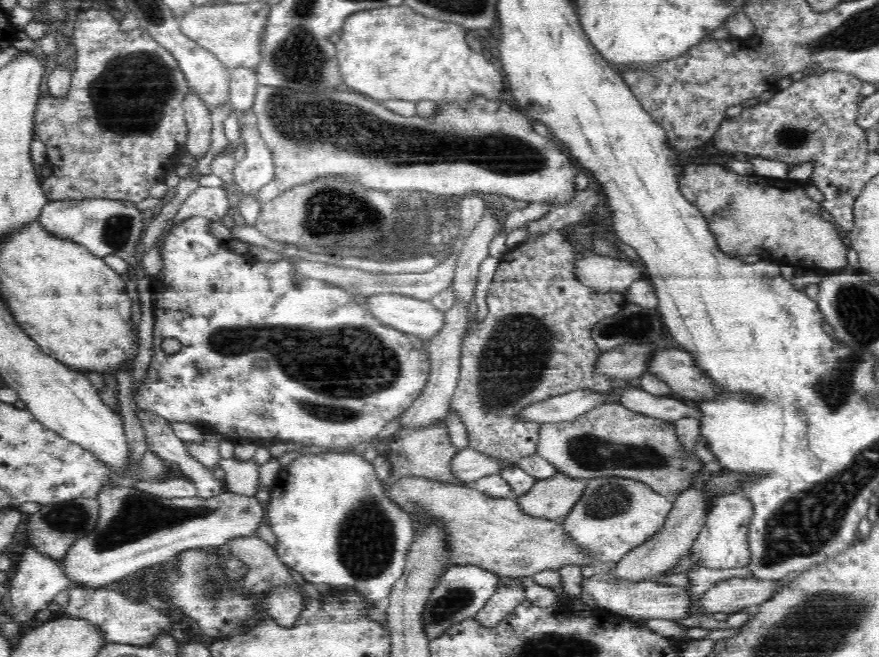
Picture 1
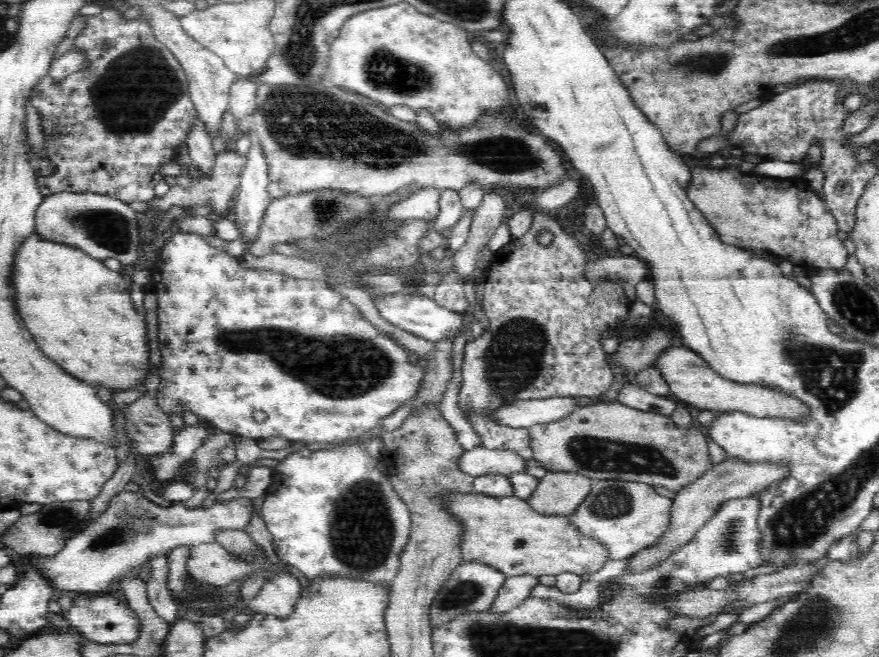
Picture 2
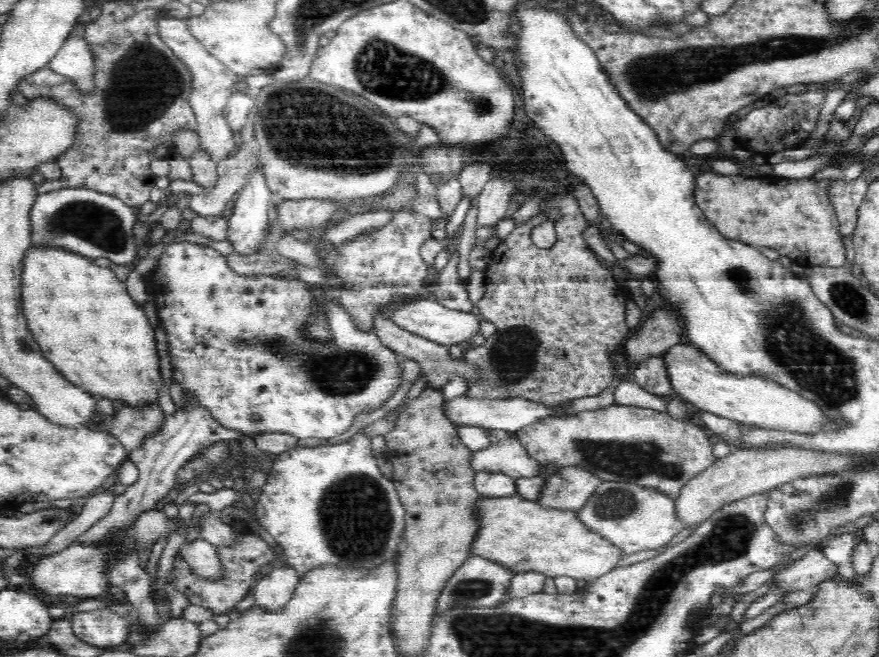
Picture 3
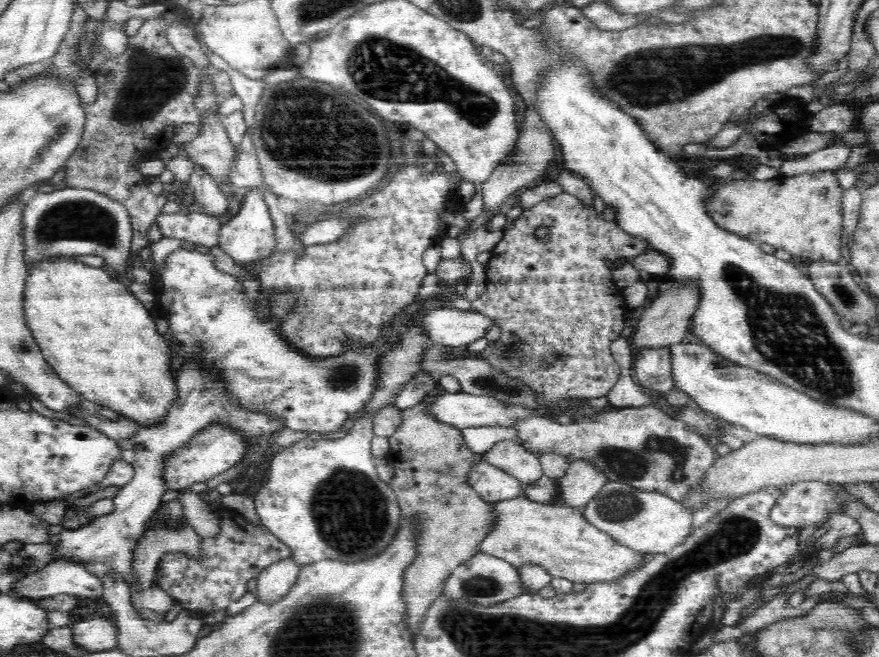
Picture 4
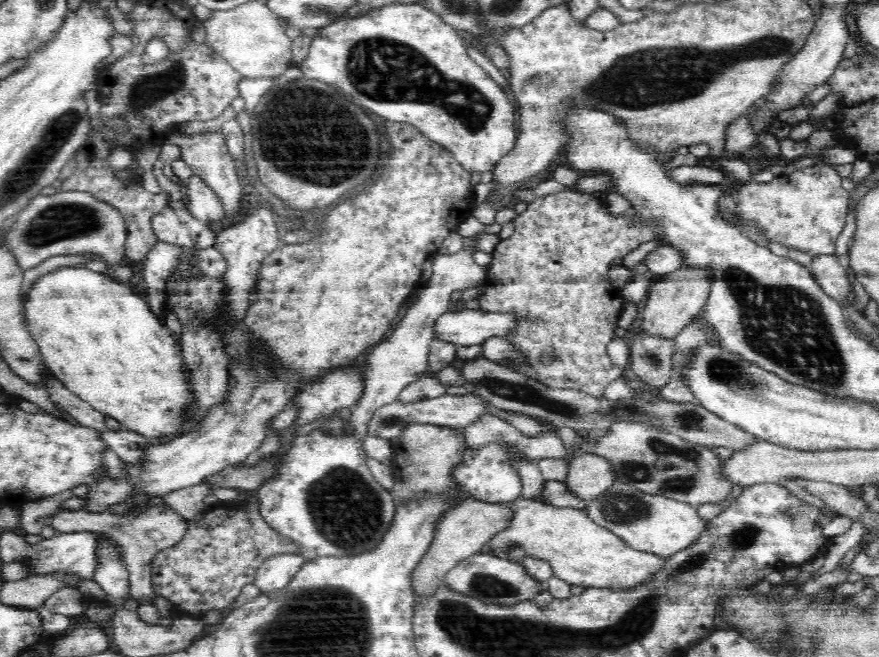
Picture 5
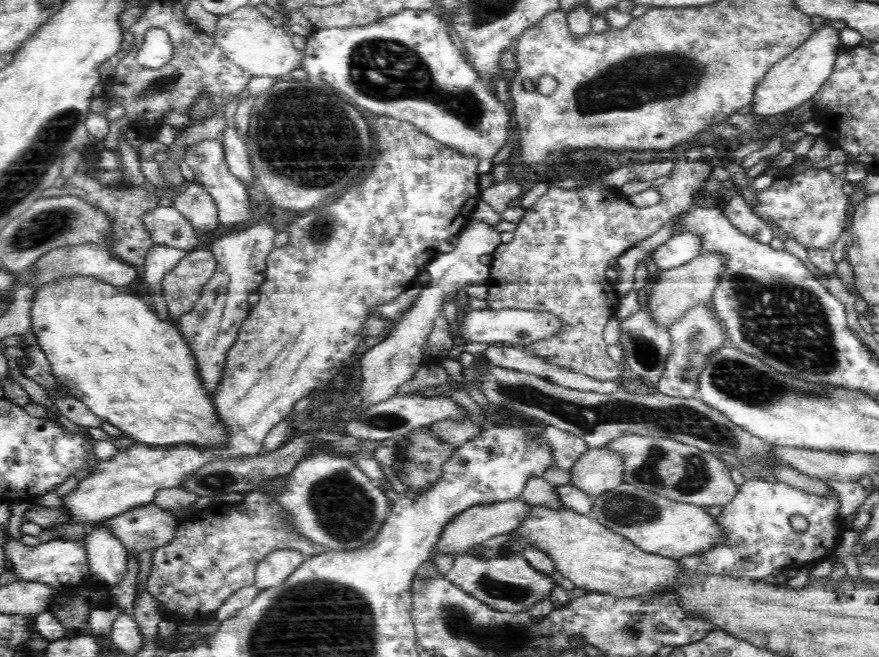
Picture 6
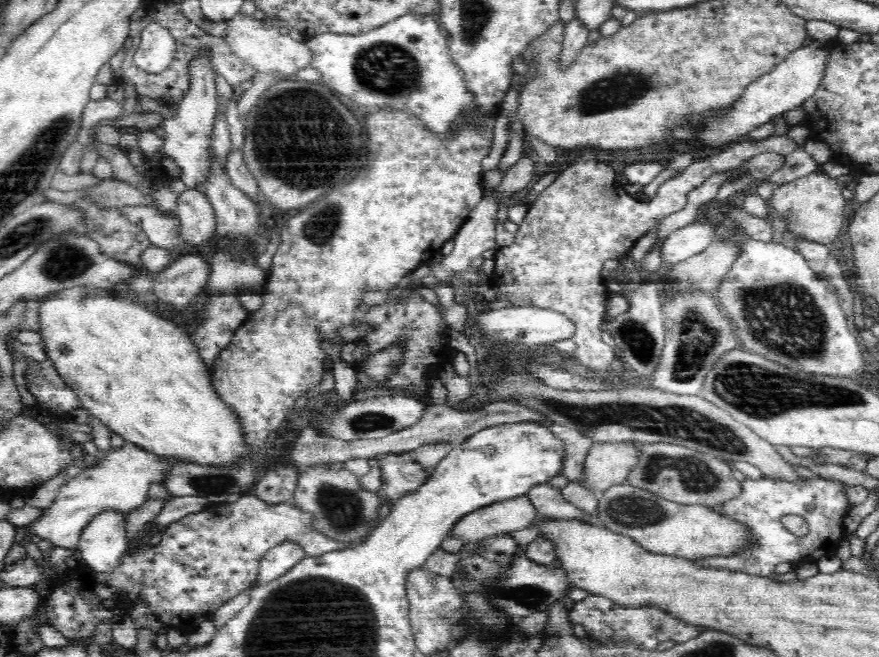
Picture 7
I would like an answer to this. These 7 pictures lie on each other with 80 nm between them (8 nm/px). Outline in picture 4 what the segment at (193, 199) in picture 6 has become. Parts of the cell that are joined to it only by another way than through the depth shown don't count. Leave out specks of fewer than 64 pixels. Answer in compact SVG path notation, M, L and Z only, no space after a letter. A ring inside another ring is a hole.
M195 164L189 178L188 189L194 192L195 202L203 208L202 213L215 217L226 213L228 198L218 187L218 181Z

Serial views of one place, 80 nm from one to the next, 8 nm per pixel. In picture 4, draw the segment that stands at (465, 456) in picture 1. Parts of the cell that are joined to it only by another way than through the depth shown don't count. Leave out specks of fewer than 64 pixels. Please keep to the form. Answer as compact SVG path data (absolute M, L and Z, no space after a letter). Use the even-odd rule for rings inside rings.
M512 439L501 440L480 455L486 464L492 464L517 477L522 487L533 486L543 475L539 457Z

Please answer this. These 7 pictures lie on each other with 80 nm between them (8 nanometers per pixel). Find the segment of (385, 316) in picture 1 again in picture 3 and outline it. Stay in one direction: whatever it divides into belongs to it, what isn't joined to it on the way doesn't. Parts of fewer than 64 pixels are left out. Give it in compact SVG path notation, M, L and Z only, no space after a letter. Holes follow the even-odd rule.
M432 297L413 300L412 303L402 303L396 310L390 311L387 318L404 328L404 330L413 332L431 342L446 346L468 342L469 338L472 338L474 334L480 331L480 321L476 315L471 312L450 310L442 306L442 304L438 304Z

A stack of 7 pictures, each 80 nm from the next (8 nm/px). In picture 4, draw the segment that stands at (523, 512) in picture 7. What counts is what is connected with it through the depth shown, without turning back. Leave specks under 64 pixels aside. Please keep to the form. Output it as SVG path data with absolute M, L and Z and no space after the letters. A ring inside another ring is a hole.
M438 394L428 395L424 400L410 408L401 409L401 424L393 435L388 437L390 452L385 456L393 468L393 478L390 486L394 489L397 503L403 517L414 517L420 525L421 535L418 535L418 556L410 563L405 572L404 597L409 606L409 630L418 632L418 626L423 623L427 610L441 596L446 580L451 573L464 562L477 554L482 540L496 527L496 508L492 503L482 500L482 497L472 489L466 480L466 472L480 454L472 452L467 447L461 429L446 423L440 423L430 415L426 415L426 408L431 401L438 398Z

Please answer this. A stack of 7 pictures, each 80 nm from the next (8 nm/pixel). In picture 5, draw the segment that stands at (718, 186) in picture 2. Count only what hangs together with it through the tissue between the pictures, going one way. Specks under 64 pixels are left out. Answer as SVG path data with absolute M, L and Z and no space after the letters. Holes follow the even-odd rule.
M811 165L800 170L795 170L791 175L779 174L774 180L767 183L750 181L742 183L740 188L725 193L717 203L720 215L725 217L736 227L742 224L756 226L768 242L778 242L782 246L795 248L806 252L812 258L818 254L829 254L835 256L836 242L845 227L849 202L852 194L841 185L840 174L831 165Z

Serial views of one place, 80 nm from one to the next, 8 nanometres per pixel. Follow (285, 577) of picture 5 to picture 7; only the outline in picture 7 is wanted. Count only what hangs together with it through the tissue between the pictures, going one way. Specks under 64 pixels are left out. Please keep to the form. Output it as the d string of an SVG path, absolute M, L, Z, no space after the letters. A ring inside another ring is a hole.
M286 541L275 545L260 562L257 585L263 586L270 580L283 576L304 558L307 558L307 555L297 542Z

